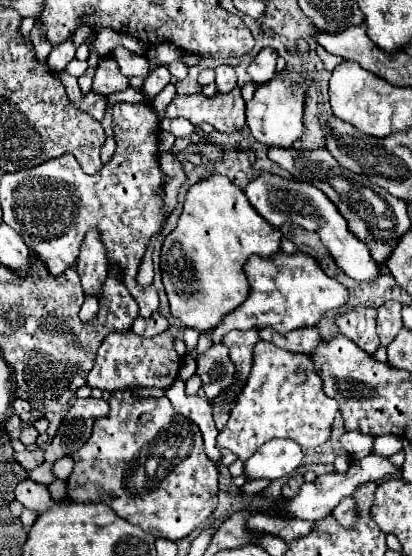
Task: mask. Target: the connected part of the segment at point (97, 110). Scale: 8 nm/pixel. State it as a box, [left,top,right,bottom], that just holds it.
[59,72,107,120]

